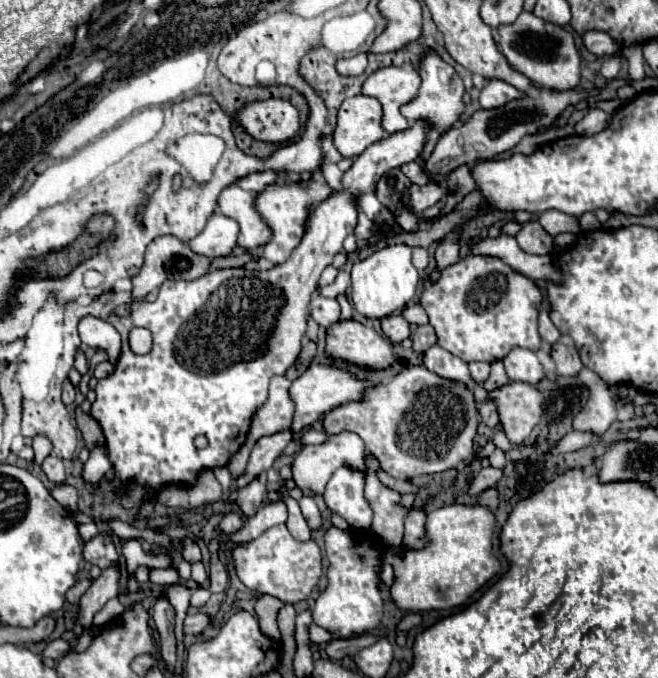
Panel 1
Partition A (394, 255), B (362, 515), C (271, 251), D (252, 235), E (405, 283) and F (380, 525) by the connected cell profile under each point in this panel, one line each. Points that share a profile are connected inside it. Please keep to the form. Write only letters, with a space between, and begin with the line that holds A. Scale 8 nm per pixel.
A E
B
C
D
F

